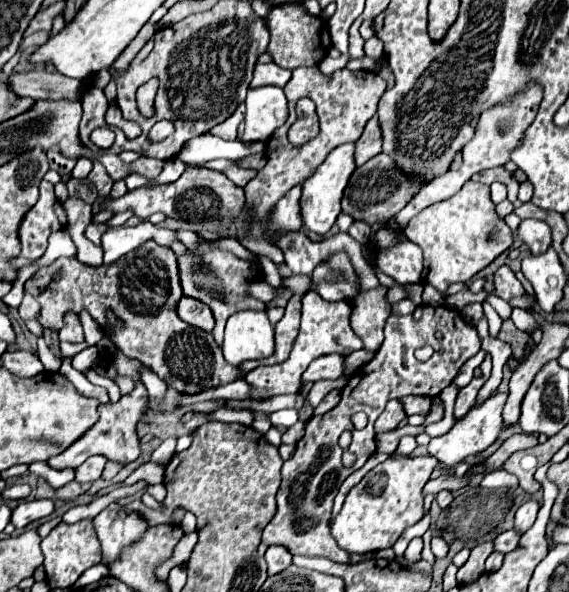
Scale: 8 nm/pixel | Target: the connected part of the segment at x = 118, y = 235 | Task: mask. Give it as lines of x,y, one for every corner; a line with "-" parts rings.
149,220
141,221
135,227
111,227
101,237
101,246
104,252
105,265
117,261
127,251
137,249
143,241
155,239
163,245
173,245
177,237
177,231
171,229
159,229

